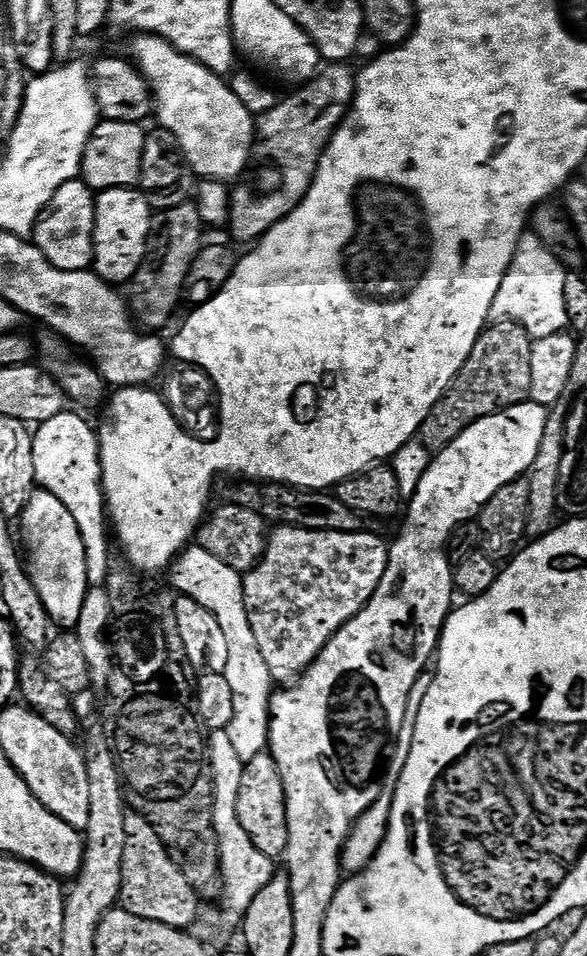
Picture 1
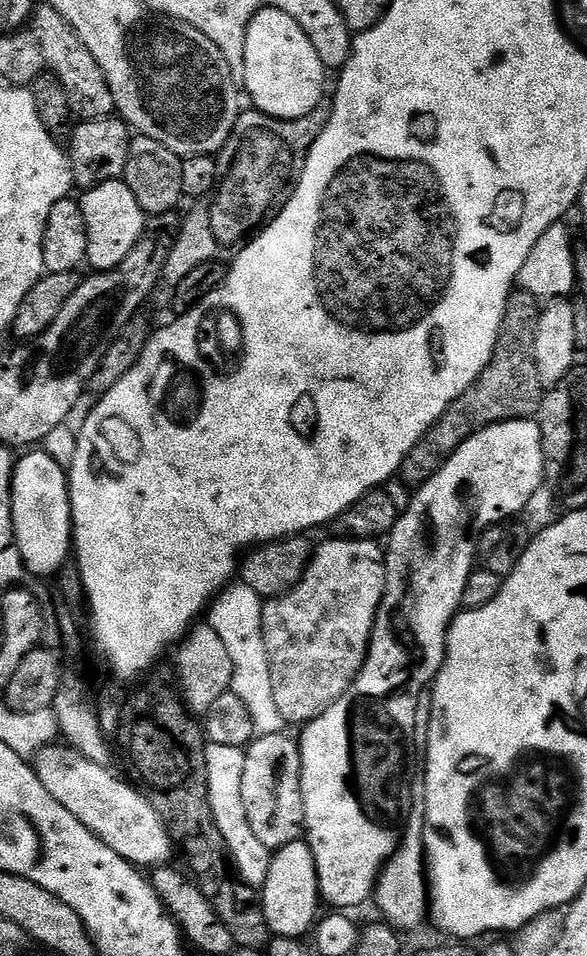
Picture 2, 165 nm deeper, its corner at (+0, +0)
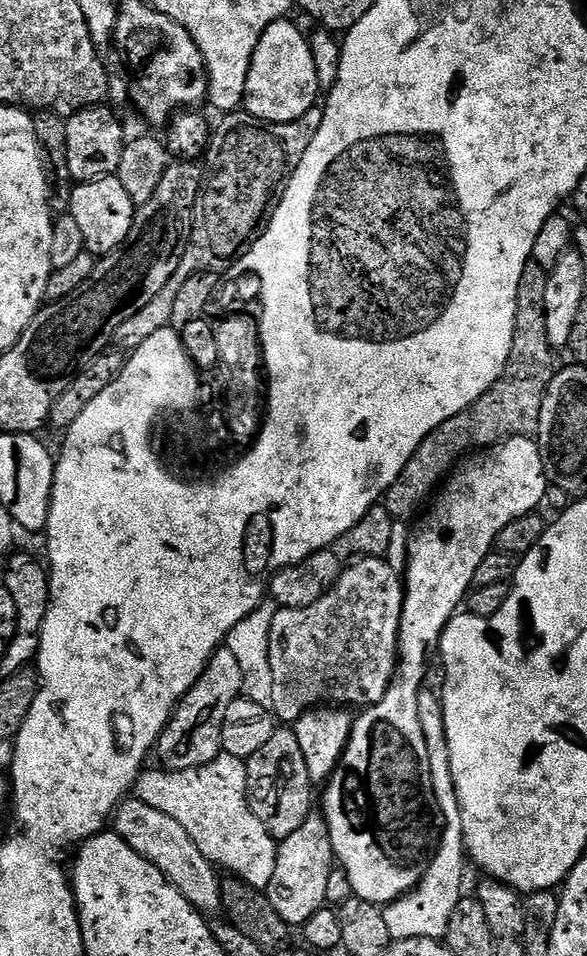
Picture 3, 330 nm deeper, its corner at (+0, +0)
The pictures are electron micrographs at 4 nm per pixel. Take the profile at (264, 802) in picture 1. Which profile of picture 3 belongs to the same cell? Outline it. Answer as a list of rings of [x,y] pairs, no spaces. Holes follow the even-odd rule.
[[[292,726],[277,727],[270,742],[246,761],[248,765],[248,805],[254,810],[254,818],[266,826],[277,842],[290,838],[306,818],[313,815],[312,791],[314,785],[306,770],[306,758],[298,747],[296,729]]]

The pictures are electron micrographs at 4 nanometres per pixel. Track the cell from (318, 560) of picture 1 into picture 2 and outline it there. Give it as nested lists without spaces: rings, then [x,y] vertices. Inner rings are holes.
[[[328,538],[325,544],[317,543],[315,545],[312,561],[308,563],[308,569],[302,574],[300,581],[290,591],[284,592],[280,596],[273,596],[265,603],[262,614],[262,634],[266,638],[266,654],[270,654],[270,682],[274,685],[274,703],[278,705],[282,718],[289,725],[303,726],[314,717],[320,716],[334,701],[342,698],[342,694],[346,694],[346,690],[350,690],[350,686],[358,678],[358,674],[364,665],[364,659],[368,657],[368,644],[372,640],[372,627],[376,621],[376,612],[380,609],[380,603],[384,597],[384,587],[386,586],[385,559],[385,549],[375,540]]]

